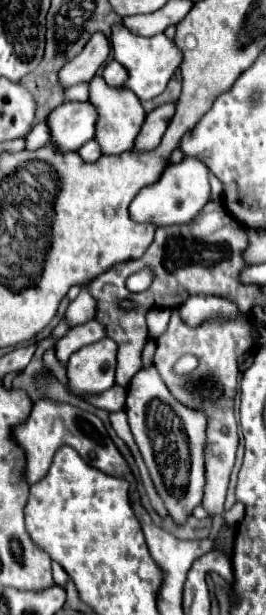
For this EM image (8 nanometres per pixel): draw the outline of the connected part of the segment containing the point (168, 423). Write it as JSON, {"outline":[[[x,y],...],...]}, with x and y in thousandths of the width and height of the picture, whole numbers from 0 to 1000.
{"outline":[[[583,595],[530,598],[477,631],[470,673],[492,706],[560,761],[568,780],[658,852],[695,852],[726,826],[752,821],[771,790],[771,699],[778,673],[711,663],[628,634]]]}

